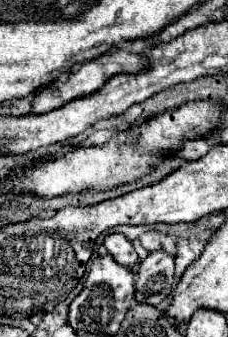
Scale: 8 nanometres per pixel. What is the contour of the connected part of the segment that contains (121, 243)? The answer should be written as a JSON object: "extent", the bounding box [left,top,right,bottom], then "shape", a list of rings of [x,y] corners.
{"extent":[103,233,139,267],"shape":[[[111,233],[105,237],[103,245],[107,247],[107,251],[113,255],[113,259],[123,265],[123,267],[133,267],[135,263],[139,263],[139,257],[131,245],[129,239],[125,239],[123,235],[119,233]]]}

